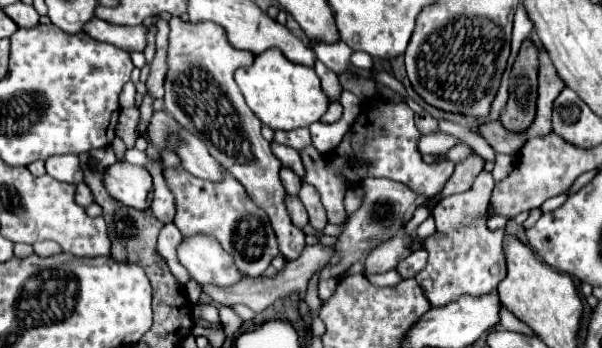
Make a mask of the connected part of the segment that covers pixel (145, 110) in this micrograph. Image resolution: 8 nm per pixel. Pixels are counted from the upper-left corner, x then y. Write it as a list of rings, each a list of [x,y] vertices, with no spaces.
[[[145,95],[142,105],[139,108],[140,121],[138,125],[138,137],[142,137],[142,134],[147,128],[151,116],[154,113],[153,110],[153,99],[149,95]]]

